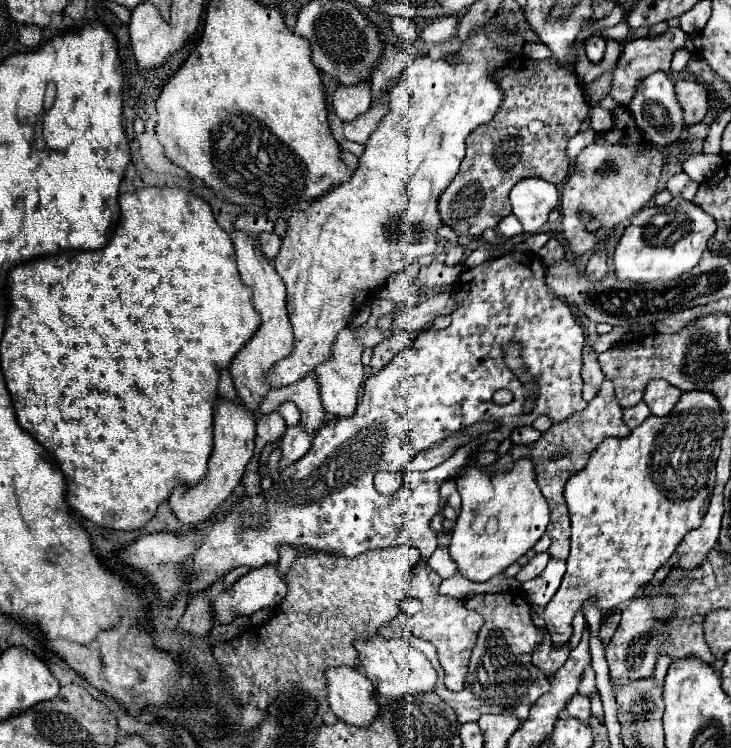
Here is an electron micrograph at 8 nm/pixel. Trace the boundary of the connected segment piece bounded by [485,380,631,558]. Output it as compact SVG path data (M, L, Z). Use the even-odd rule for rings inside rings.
M603 380L599 396L589 402L589 406L581 412L571 416L569 420L565 420L563 424L553 424L547 432L541 434L541 438L535 444L529 446L511 446L511 450L501 456L495 464L487 466L487 472L501 472L511 468L513 462L521 460L521 458L531 458L535 464L535 480L543 492L543 496L549 502L551 508L551 522L547 526L547 534L551 536L551 550L549 554L553 558L567 558L569 554L569 534L571 534L571 522L569 522L569 512L567 512L567 504L563 498L563 486L565 482L573 476L573 472L579 472L581 468L585 468L591 452L609 436L613 438L625 438L631 430L623 424L623 412L619 408L619 404L615 404L615 392L613 392L613 384L609 380Z

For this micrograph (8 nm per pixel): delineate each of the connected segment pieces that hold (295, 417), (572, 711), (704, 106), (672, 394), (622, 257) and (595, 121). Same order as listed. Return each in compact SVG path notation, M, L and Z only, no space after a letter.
M285 402L283 406L279 406L279 412L285 418L287 426L295 426L299 422L299 408L293 402Z
M575 694L575 696L569 700L569 704L567 704L567 714L569 714L571 718L589 722L589 718L591 718L589 698L585 698L585 696L581 696L581 694Z
M679 80L675 90L679 102L683 104L687 126L701 122L709 110L709 88L699 80Z
M653 380L647 386L647 392L645 392L643 400L651 408L653 416L667 416L671 412L671 408L679 402L681 394L683 392L679 388L667 384L665 380Z
M673 198L665 206L643 208L625 228L625 234L615 248L615 274L619 280L631 282L673 280L675 276L689 272L701 260L701 254L707 250L707 242L715 230L713 216L685 198Z
M591 106L591 112L593 112L593 114L591 114L591 128L593 128L593 130L597 130L599 134L613 130L615 122L611 120L613 114L611 114L609 110L605 110L605 108L601 108L601 106Z

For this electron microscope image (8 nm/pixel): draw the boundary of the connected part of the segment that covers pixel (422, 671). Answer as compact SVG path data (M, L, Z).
M373 636L367 640L357 638L355 648L361 658L361 670L375 686L379 704L387 704L399 696L405 696L405 694L423 694L423 692L435 690L437 672L433 670L431 662L419 650L415 650L411 644L397 640L397 638Z

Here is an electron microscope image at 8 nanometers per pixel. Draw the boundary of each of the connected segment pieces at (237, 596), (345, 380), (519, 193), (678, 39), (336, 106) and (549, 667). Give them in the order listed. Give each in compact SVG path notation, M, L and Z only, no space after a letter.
M265 564L265 566L253 568L245 576L241 576L229 592L221 592L215 598L215 620L219 620L221 624L229 624L237 614L251 616L253 612L265 610L269 606L277 608L285 596L287 596L287 582L285 582L285 576L279 574L279 564Z
M343 328L335 340L331 360L319 364L319 368L313 370L320 386L321 400L326 412L337 417L353 416L357 408L357 392L365 376L361 364L361 352L363 352L363 344L359 340L359 332L357 330L353 332L351 328Z
M527 178L511 190L513 214L519 218L527 234L539 232L551 210L559 206L559 190L539 178Z
M667 28L663 34L659 34L657 38L639 38L639 40L631 40L627 42L625 46L625 52L623 56L619 58L619 64L617 64L617 70L615 70L615 78L613 78L613 88L611 88L611 96L627 106L633 96L635 96L635 90L639 86L639 80L645 80L649 74L657 72L657 70L663 70L663 72L669 72L671 68L671 60L673 60L673 54L685 46L685 38L687 34L681 30L681 28Z
M359 82L353 86L339 86L333 94L333 110L343 122L351 122L371 106L371 84Z
M545 632L543 644L533 652L533 664L551 680L555 676L555 672L561 668L561 664L567 660L569 650L571 650L569 644L565 644L563 648L553 648L553 644Z

